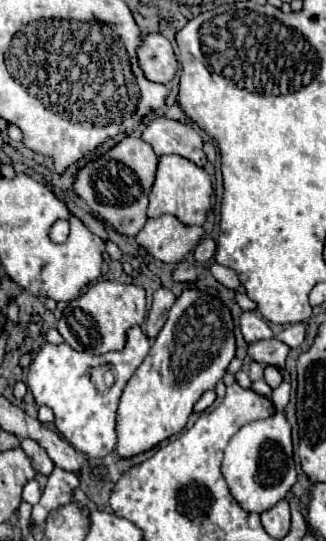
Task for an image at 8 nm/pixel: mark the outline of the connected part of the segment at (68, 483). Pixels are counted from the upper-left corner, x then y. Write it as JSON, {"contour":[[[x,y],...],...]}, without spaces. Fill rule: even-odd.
{"contour":[[[53,469],[53,473],[47,479],[47,485],[43,489],[43,495],[37,505],[33,505],[31,511],[31,525],[39,525],[47,519],[47,515],[53,509],[59,509],[67,503],[73,501],[73,491],[79,487],[79,475],[63,471],[63,469]]]}

